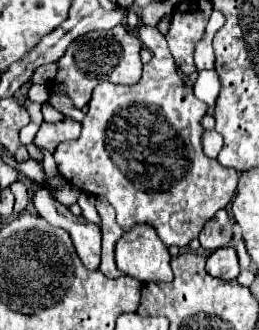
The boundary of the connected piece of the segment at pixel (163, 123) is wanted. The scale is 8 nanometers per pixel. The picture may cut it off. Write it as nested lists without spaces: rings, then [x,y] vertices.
[[[141,25],[141,27],[139,27],[139,39],[141,39],[141,43],[153,53],[151,63],[143,65],[143,77],[141,77],[141,81],[135,83],[135,85],[129,85],[129,87],[127,87],[127,85],[117,85],[117,83],[109,83],[109,81],[103,81],[101,85],[97,85],[97,87],[93,89],[93,97],[91,97],[91,101],[89,101],[89,111],[87,111],[85,119],[81,121],[81,125],[83,125],[81,137],[75,139],[75,141],[65,141],[65,143],[57,145],[57,149],[53,151],[53,157],[55,157],[55,161],[57,161],[59,173],[61,173],[73,187],[77,187],[77,189],[83,191],[83,193],[105,195],[105,197],[109,199],[109,203],[113,205],[113,209],[115,209],[115,213],[117,213],[117,223],[119,223],[119,227],[121,227],[123,231],[131,231],[135,225],[151,225],[151,227],[157,229],[161,241],[163,241],[167,247],[171,247],[171,245],[187,247],[193,239],[199,237],[203,225],[205,225],[219,209],[225,209],[225,207],[231,203],[231,199],[235,197],[237,181],[239,181],[239,175],[241,175],[241,173],[239,173],[237,169],[227,169],[227,167],[223,167],[217,159],[211,159],[211,157],[207,157],[207,155],[203,153],[203,143],[201,143],[201,139],[203,139],[205,129],[203,129],[203,125],[201,125],[201,119],[207,115],[207,105],[193,95],[193,87],[187,85],[187,83],[183,81],[183,77],[179,75],[179,69],[177,69],[177,65],[175,65],[175,61],[173,61],[173,55],[169,53],[169,47],[167,47],[167,39],[157,31],[157,27],[147,27],[147,25]]]

